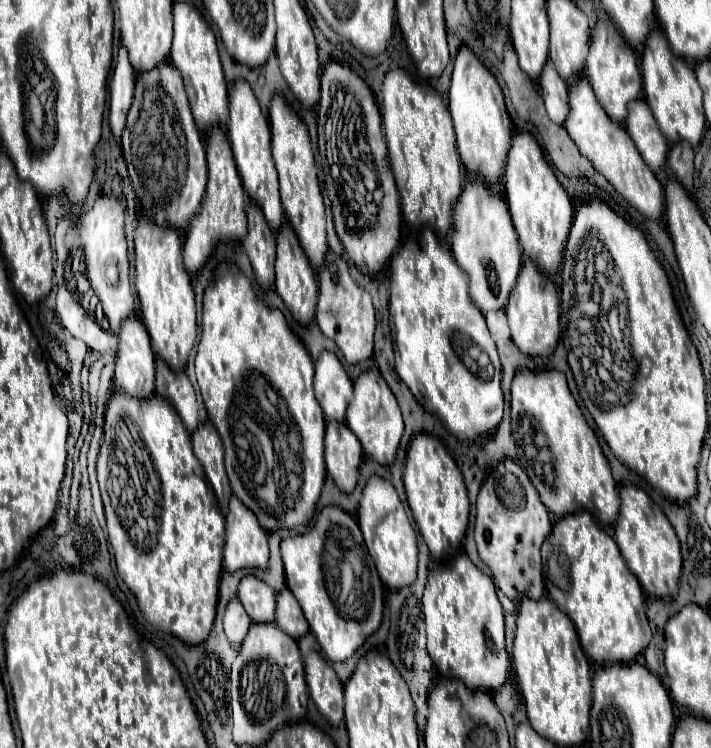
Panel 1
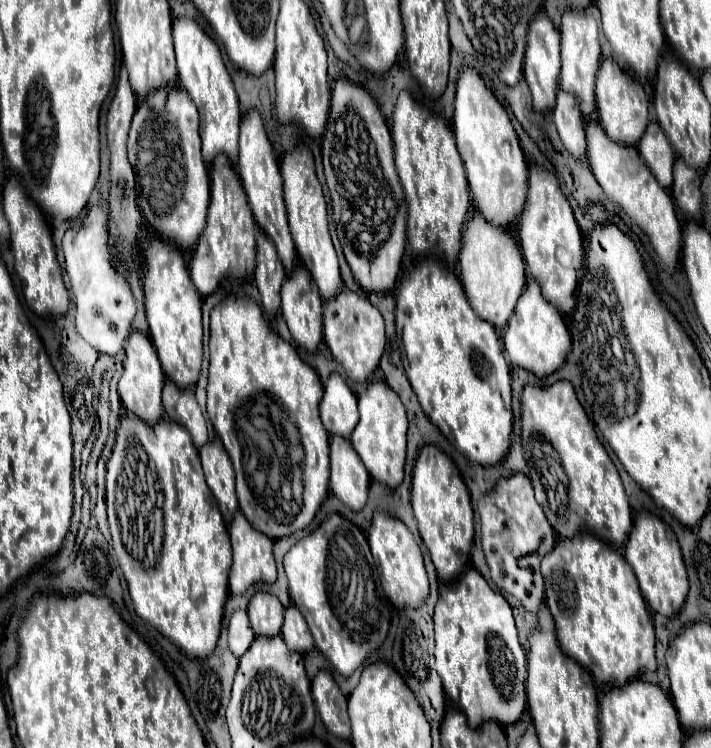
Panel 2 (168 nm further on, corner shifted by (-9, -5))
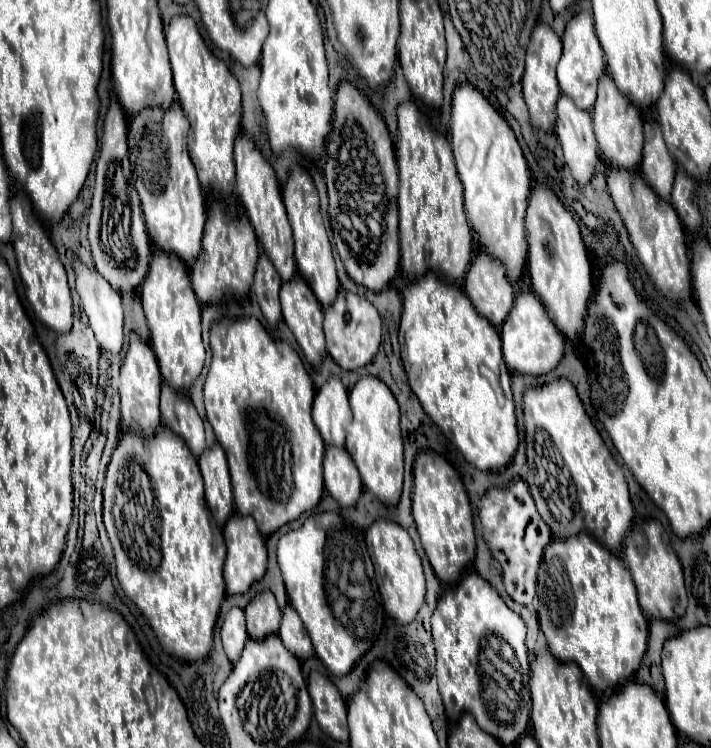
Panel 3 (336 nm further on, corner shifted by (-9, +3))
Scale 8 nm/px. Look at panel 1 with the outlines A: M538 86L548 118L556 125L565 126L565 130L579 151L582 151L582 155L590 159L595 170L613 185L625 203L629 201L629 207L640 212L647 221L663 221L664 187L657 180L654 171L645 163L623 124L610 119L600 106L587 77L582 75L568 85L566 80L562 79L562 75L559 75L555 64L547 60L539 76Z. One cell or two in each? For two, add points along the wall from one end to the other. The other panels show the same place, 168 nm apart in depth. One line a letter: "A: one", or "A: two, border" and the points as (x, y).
A: two, border (569, 85), (567, 87), (568, 112), (564, 124)

